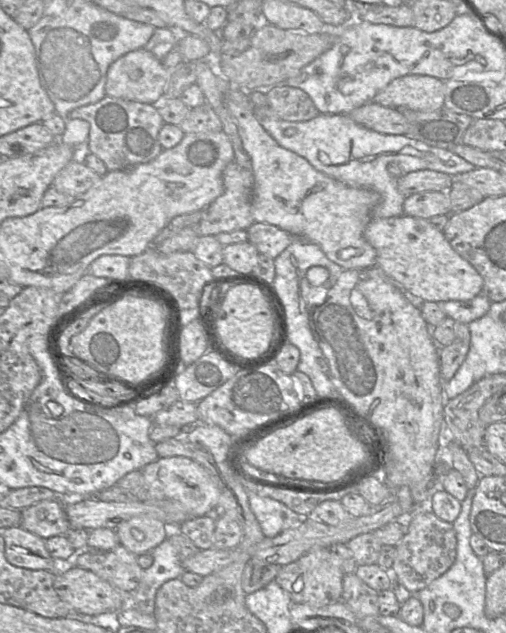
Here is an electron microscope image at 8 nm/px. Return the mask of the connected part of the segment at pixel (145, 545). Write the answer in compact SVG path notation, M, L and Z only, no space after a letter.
M148 515L134 516L121 522L116 532L119 544L136 556L151 552L168 538L170 527Z

